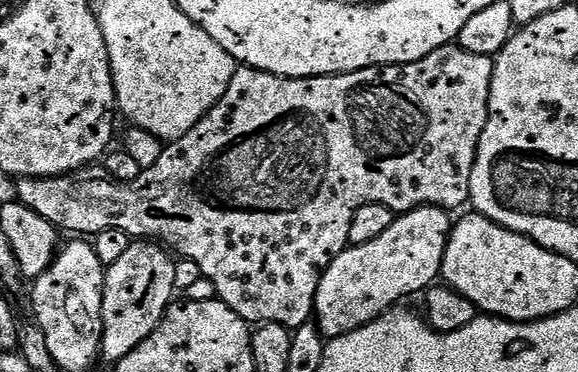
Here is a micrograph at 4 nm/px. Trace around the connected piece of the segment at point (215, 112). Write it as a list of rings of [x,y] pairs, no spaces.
[[[457,43],[432,50],[432,54],[420,58],[420,62],[383,64],[359,72],[345,72],[342,76],[305,76],[291,80],[288,76],[238,66],[234,69],[232,80],[228,82],[228,90],[224,90],[224,98],[220,98],[220,102],[216,102],[216,106],[212,106],[212,110],[208,110],[208,114],[204,114],[204,118],[200,118],[200,122],[196,122],[196,126],[192,126],[184,138],[169,141],[163,147],[166,149],[155,158],[154,165],[151,168],[150,165],[143,167],[140,175],[132,182],[118,183],[102,166],[78,168],[63,176],[24,176],[17,181],[16,200],[28,206],[28,210],[36,210],[40,218],[48,218],[48,222],[52,222],[52,226],[62,234],[74,232],[70,234],[93,238],[104,230],[119,228],[131,238],[153,238],[167,249],[196,262],[205,280],[216,286],[218,299],[236,310],[236,314],[240,314],[240,318],[244,318],[247,324],[279,324],[293,330],[311,323],[320,278],[334,258],[350,244],[352,218],[360,206],[386,204],[395,214],[401,214],[412,212],[415,208],[455,210],[469,201],[472,166],[476,162],[480,134],[484,134],[484,126],[488,122],[493,73],[494,62],[491,57],[468,54],[468,50],[459,48]]]

